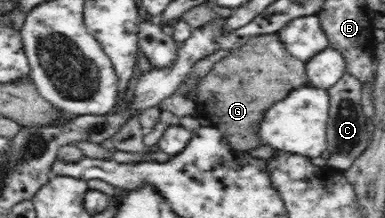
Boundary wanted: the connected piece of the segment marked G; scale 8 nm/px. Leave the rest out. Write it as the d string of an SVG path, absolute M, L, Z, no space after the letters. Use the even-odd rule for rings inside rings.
M277 33L250 37L239 49L232 50L228 56L216 62L210 72L201 80L198 92L196 92L199 108L210 121L210 125L216 127L222 136L226 137L228 144L239 152L260 146L260 137L258 137L260 120L268 107L276 104L280 99L286 98L290 92L309 85L305 61L294 58L287 51Z

